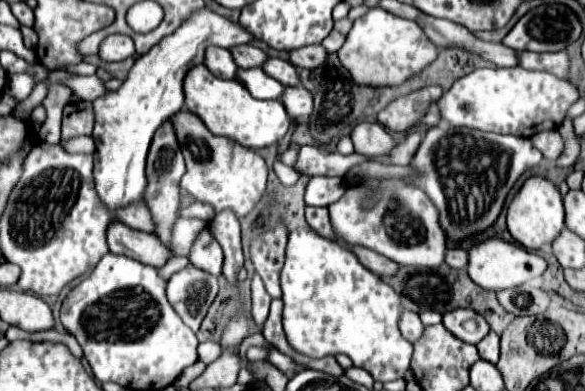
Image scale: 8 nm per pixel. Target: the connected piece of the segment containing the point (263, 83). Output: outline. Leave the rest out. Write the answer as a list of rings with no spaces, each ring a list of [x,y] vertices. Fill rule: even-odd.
[[[239,69],[239,81],[257,99],[279,99],[285,91],[285,85],[269,77],[263,69]]]

